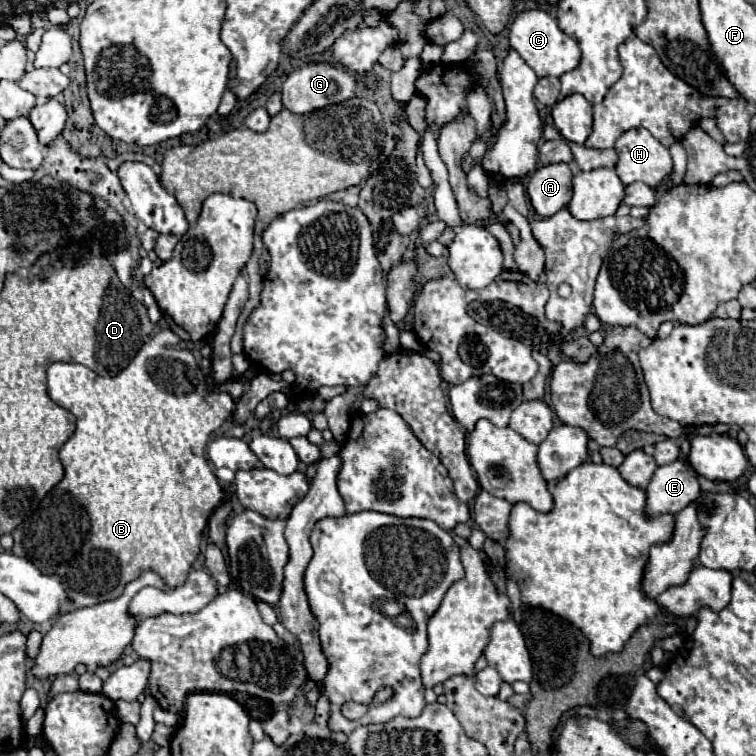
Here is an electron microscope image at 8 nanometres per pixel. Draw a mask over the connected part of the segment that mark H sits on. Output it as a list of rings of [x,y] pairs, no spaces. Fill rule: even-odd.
[[[643,127],[625,131],[617,139],[615,151],[619,155],[615,171],[623,185],[643,181],[651,189],[657,189],[663,183],[663,179],[669,177],[673,171],[669,149],[663,147]]]

